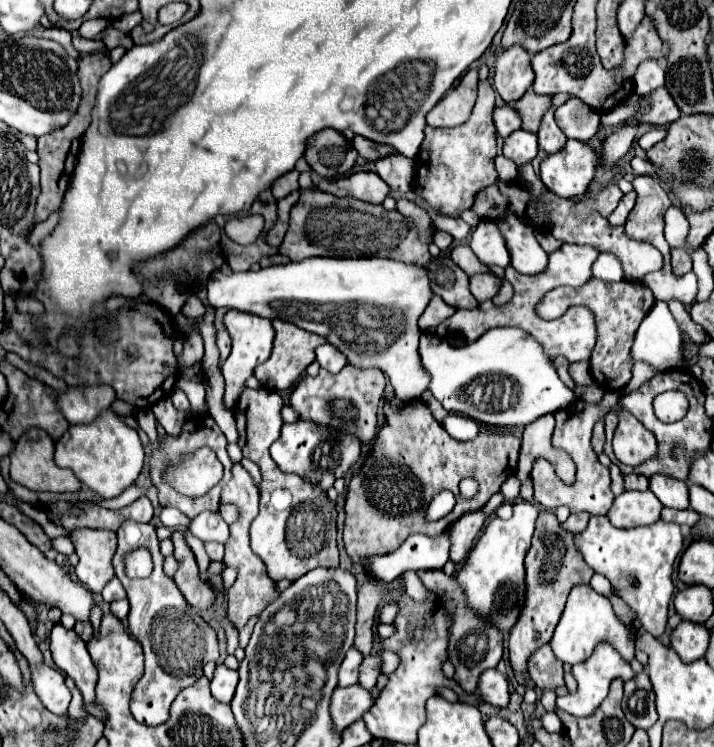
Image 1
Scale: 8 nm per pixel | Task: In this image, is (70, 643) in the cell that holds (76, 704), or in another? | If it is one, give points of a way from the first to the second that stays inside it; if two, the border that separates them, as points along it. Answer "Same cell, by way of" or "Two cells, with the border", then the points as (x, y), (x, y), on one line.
Two cells, with the border (65, 677), (70, 677), (75, 682), (76, 688), (80, 691), (80, 694), (82, 694), (82, 698), (85, 703)

